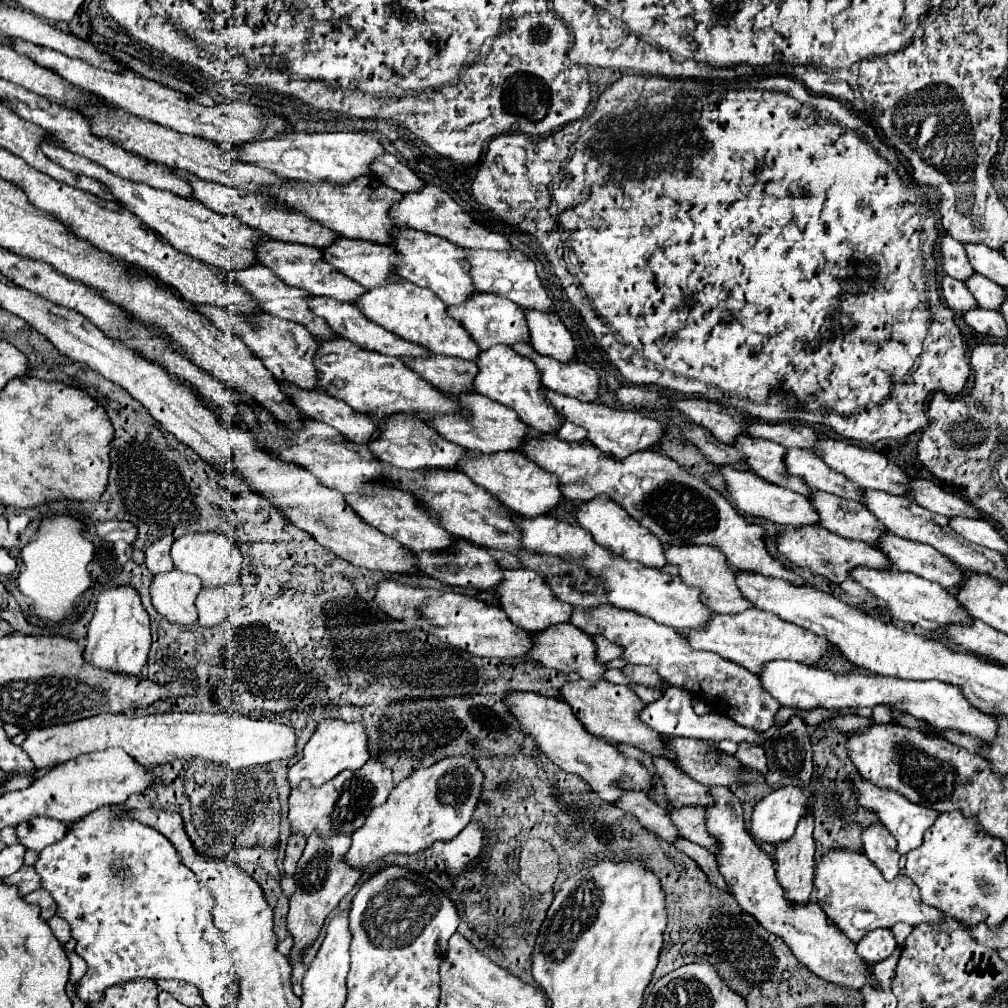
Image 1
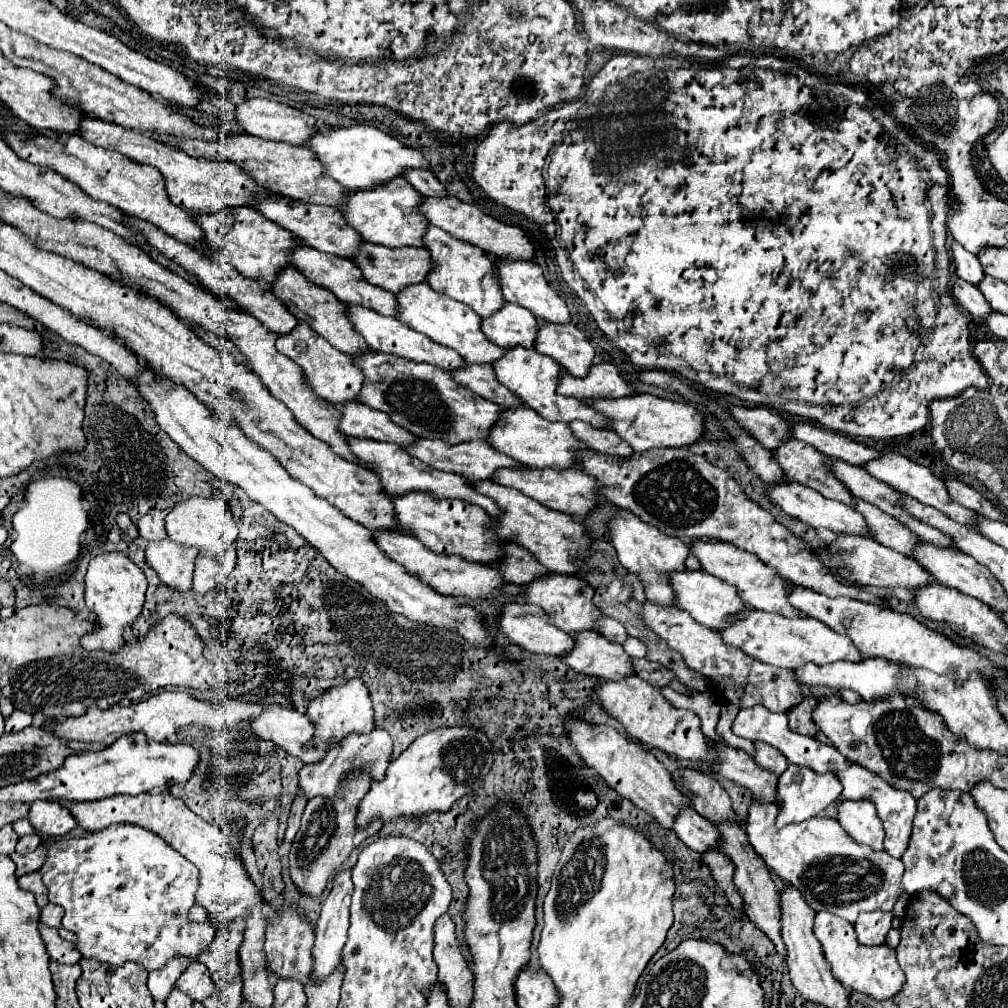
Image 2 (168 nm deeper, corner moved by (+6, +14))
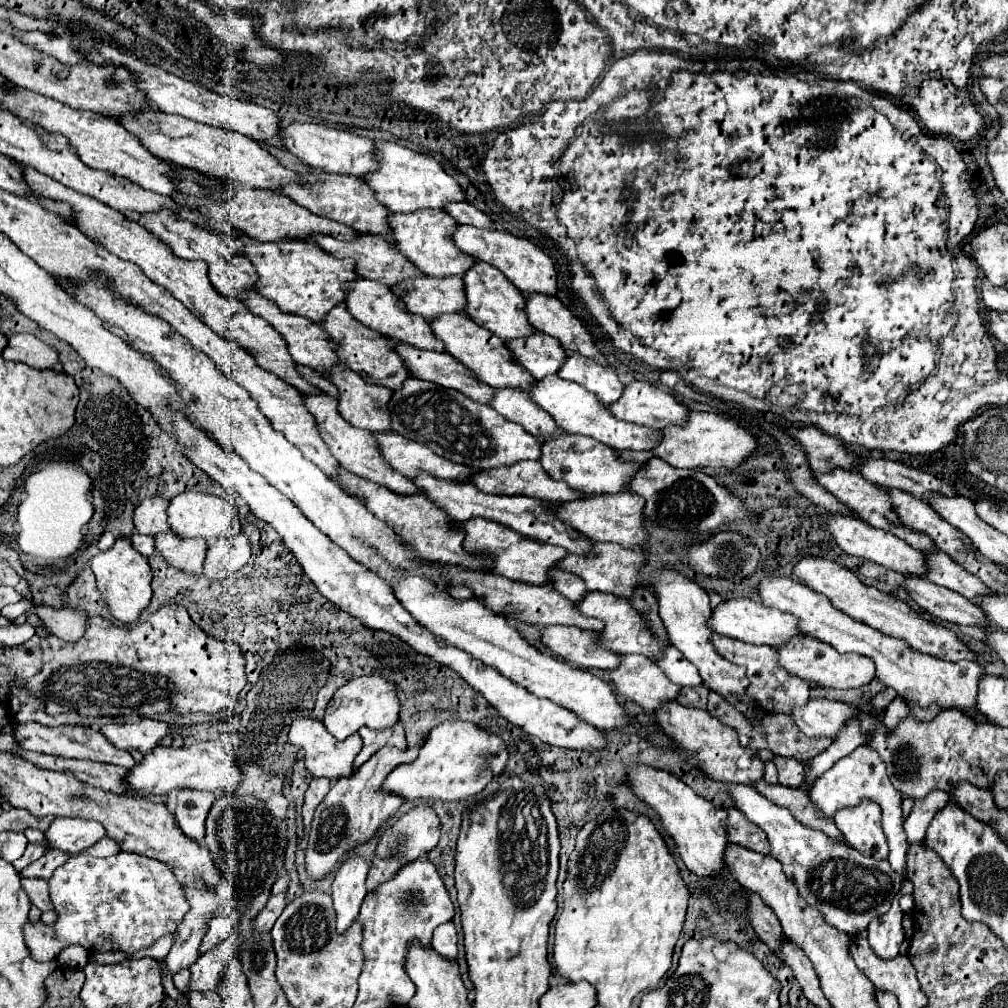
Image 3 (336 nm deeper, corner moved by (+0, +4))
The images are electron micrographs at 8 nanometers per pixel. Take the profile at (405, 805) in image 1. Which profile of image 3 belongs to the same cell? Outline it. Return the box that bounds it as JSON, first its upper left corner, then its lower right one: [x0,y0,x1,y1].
[384,722,508,800]

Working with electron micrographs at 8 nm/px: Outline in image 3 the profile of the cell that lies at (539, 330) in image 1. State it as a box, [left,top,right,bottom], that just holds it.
[558,352,624,404]

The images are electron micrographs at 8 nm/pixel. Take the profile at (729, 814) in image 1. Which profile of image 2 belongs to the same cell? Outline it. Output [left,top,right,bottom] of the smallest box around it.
[814,912,904,1000]

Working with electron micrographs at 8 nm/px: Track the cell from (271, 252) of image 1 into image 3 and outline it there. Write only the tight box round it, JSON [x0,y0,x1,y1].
[346,278,444,352]

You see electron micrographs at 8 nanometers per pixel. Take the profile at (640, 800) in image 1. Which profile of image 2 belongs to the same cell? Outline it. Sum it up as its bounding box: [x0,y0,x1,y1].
[672,808,718,852]

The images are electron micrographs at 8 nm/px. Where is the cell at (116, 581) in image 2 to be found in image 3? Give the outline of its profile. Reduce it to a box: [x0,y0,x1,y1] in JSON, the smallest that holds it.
[92,536,152,624]

